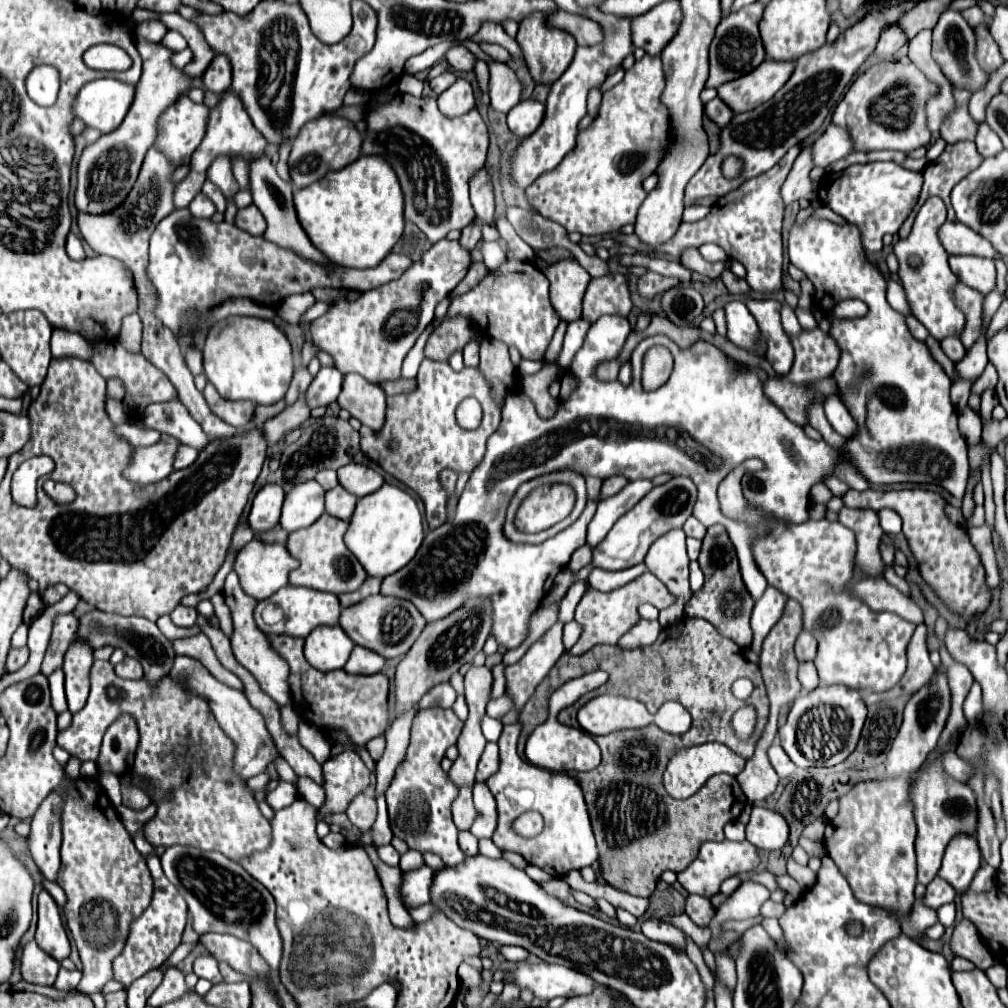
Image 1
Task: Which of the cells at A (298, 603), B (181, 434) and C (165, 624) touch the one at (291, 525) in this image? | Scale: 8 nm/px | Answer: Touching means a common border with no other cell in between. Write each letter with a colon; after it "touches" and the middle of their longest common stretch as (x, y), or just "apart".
A: apart
B: apart
C: apart

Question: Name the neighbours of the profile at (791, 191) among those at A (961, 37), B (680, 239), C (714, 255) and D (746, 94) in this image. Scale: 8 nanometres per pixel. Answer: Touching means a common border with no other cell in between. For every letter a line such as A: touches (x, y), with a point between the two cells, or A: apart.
A: apart
B: touches (786, 176)
C: apart
D: apart

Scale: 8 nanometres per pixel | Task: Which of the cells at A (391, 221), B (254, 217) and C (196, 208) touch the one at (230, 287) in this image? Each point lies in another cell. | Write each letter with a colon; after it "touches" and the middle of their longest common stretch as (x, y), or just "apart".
A: touches (367, 267)
B: touches (247, 231)
C: touches (194, 216)

